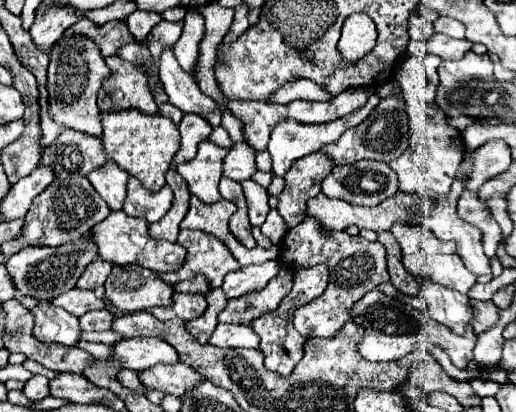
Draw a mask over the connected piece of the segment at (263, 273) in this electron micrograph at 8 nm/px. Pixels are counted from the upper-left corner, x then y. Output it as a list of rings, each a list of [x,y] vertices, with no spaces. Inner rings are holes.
[[[265,262],[259,266],[245,266],[237,272],[229,272],[223,282],[223,292],[227,298],[241,298],[245,294],[263,290],[271,278],[275,278],[279,272],[277,262]]]

